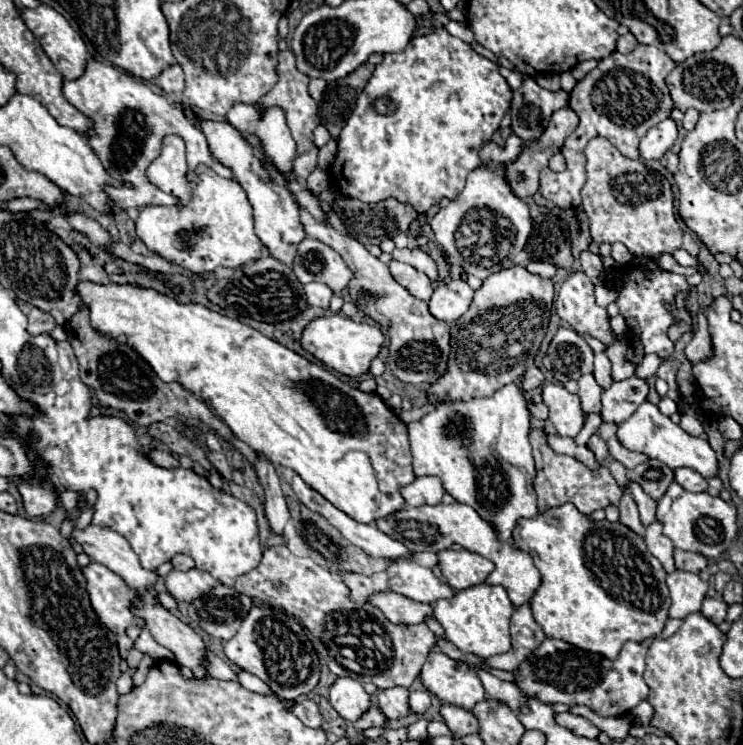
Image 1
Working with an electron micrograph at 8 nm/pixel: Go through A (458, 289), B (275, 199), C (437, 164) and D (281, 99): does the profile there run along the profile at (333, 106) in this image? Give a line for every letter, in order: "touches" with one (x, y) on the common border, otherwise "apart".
A: apart
B: apart
C: touches (354, 103)
D: touches (317, 113)

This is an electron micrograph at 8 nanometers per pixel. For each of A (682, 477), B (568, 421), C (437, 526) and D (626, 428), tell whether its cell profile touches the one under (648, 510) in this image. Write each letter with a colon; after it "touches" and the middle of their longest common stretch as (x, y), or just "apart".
A: apart
B: apart
C: apart
D: apart

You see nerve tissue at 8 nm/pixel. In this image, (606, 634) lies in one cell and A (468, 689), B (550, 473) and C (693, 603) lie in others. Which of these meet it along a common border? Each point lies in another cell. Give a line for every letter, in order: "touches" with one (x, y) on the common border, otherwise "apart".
A: apart
B: touches (564, 504)
C: touches (669, 595)

